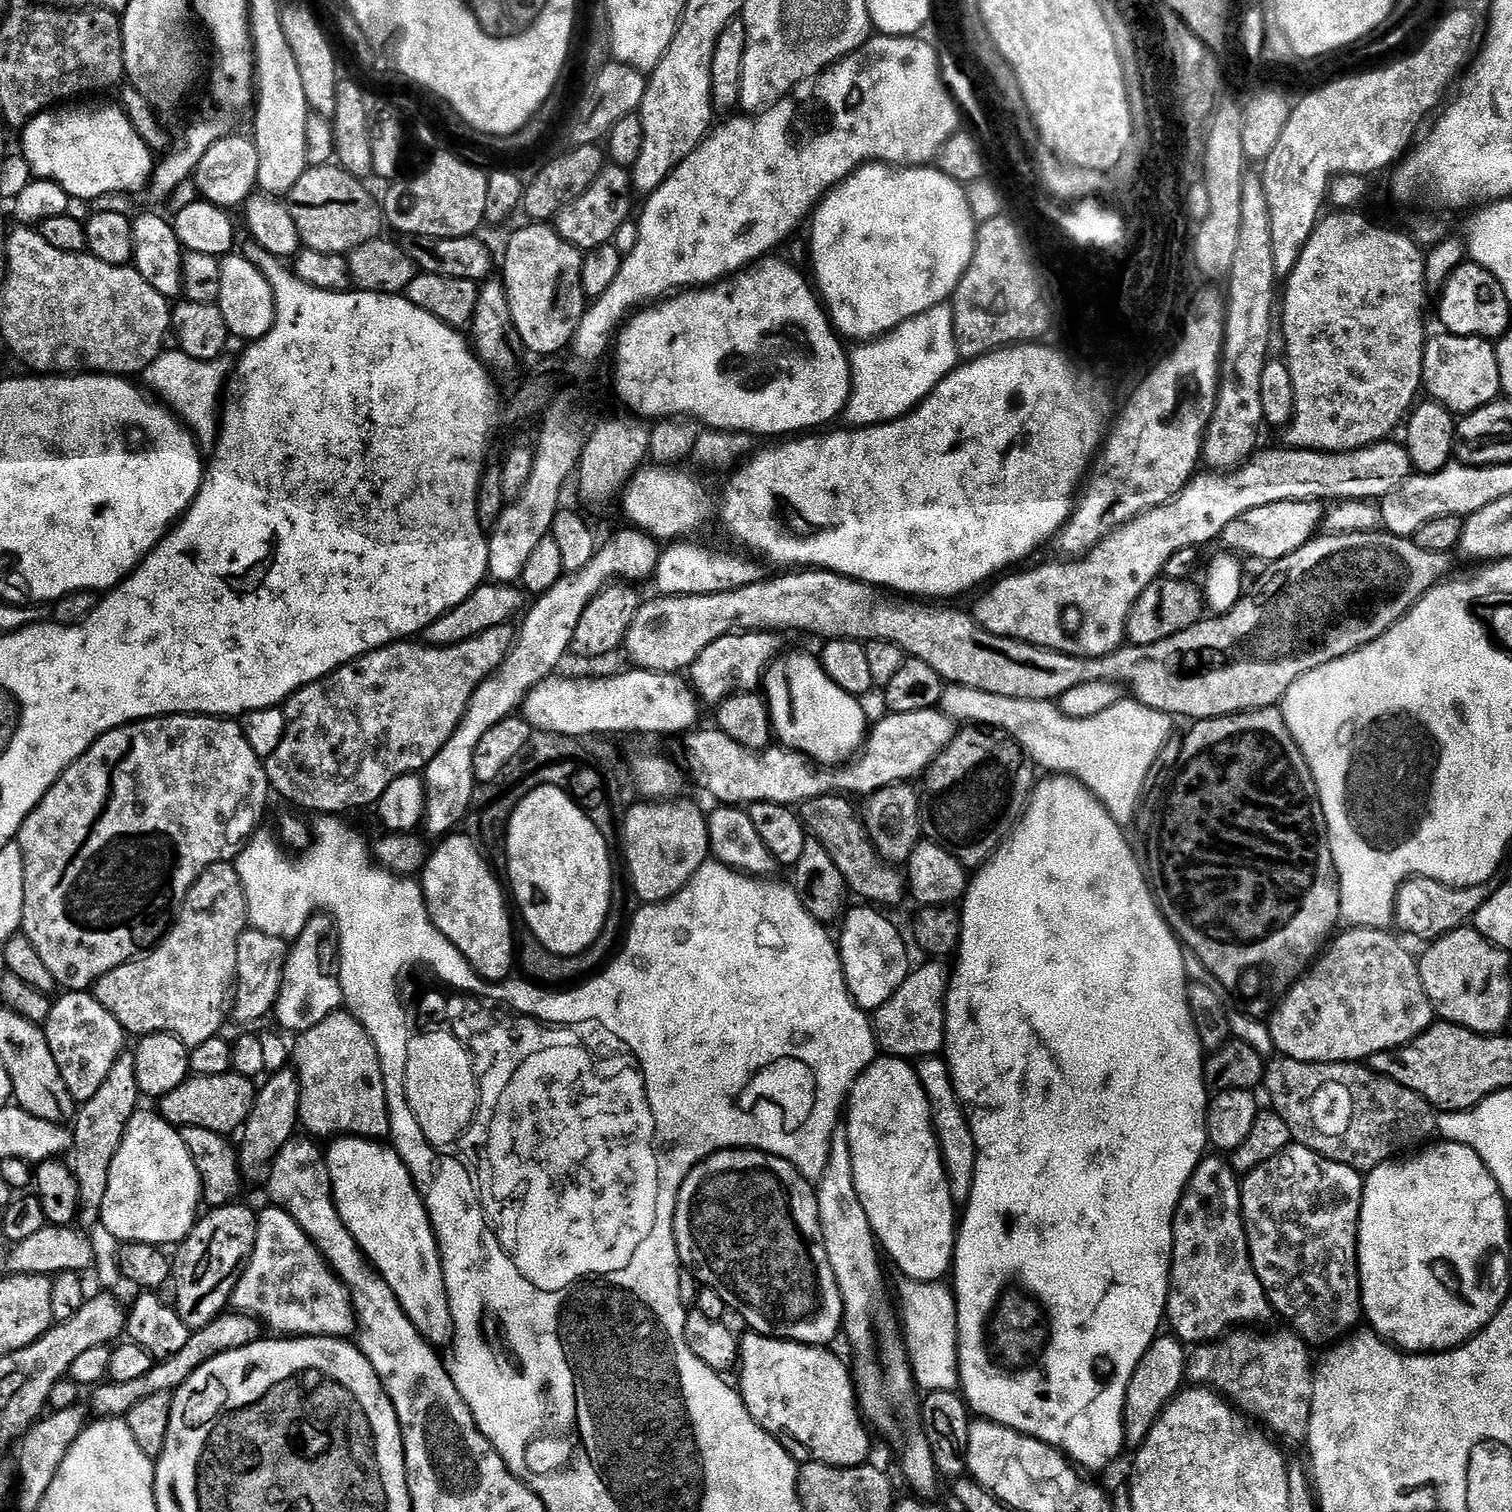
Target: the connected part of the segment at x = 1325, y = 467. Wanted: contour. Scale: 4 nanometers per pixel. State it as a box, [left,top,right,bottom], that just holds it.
[974,442,1414,658]

